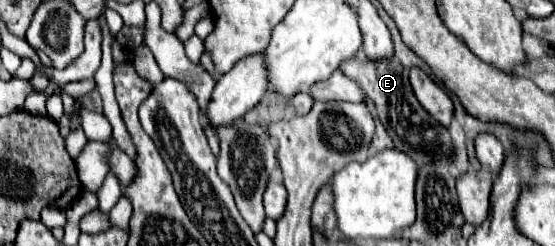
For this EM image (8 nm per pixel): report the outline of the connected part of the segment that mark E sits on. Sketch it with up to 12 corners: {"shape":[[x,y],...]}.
{"shape":[[393,59],[343,61],[395,149],[417,165],[453,157]]}

